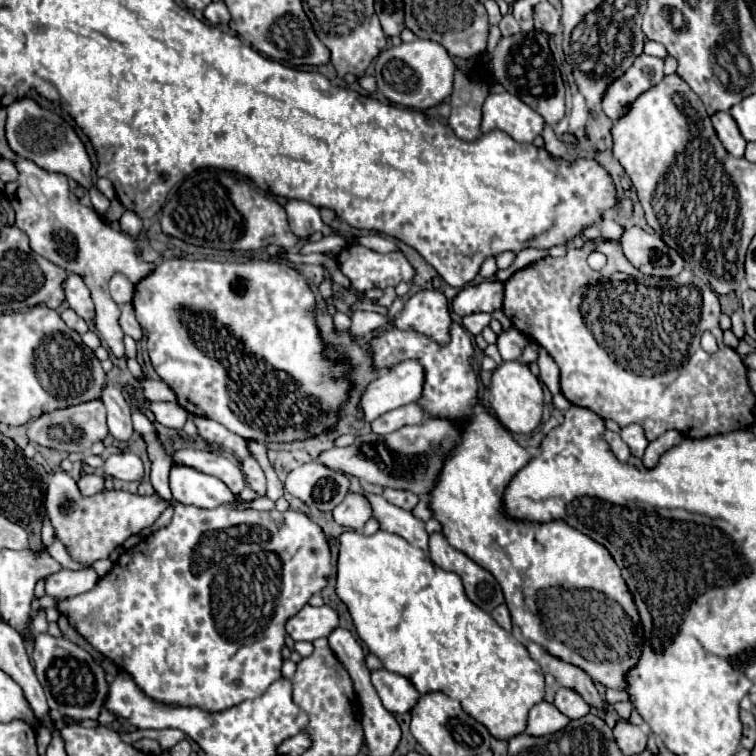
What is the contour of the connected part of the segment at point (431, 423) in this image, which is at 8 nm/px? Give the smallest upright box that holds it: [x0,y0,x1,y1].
[315,419,461,495]

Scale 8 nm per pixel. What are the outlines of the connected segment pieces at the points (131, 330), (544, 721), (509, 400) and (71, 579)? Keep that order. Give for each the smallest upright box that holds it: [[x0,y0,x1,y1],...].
[[119,303,143,341],[527,701,571,737],[491,361,543,435],[45,569,99,601]]

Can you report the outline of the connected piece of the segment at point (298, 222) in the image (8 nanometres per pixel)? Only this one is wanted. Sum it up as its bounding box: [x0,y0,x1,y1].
[285,199,334,241]

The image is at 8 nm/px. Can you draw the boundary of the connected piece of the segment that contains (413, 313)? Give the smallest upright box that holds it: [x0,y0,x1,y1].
[395,291,451,343]

